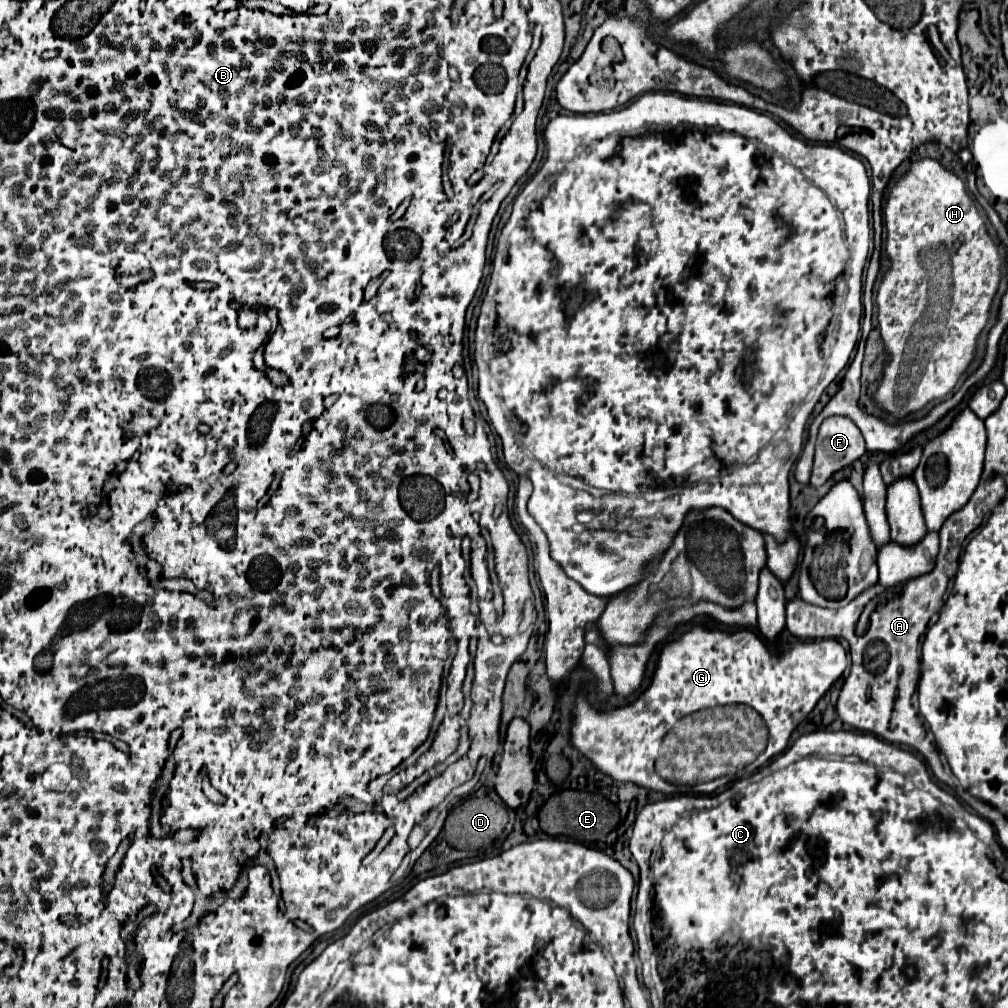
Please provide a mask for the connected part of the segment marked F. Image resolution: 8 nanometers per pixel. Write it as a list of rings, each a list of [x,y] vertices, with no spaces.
[[[831,416],[821,424],[811,486],[823,486],[835,472],[853,464],[865,454],[865,440],[851,424],[851,420],[843,420],[841,416]]]

